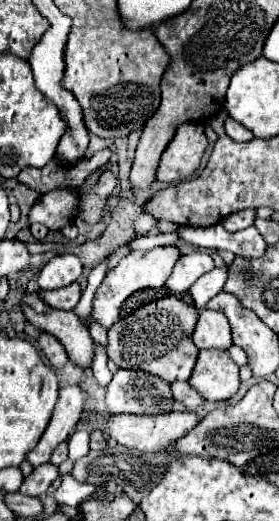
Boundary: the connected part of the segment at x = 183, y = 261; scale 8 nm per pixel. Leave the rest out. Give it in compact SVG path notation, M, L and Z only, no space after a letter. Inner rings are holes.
M194 250L189 254L180 256L170 278L166 280L166 288L174 294L186 294L190 286L206 272L214 268L214 260L210 252Z

